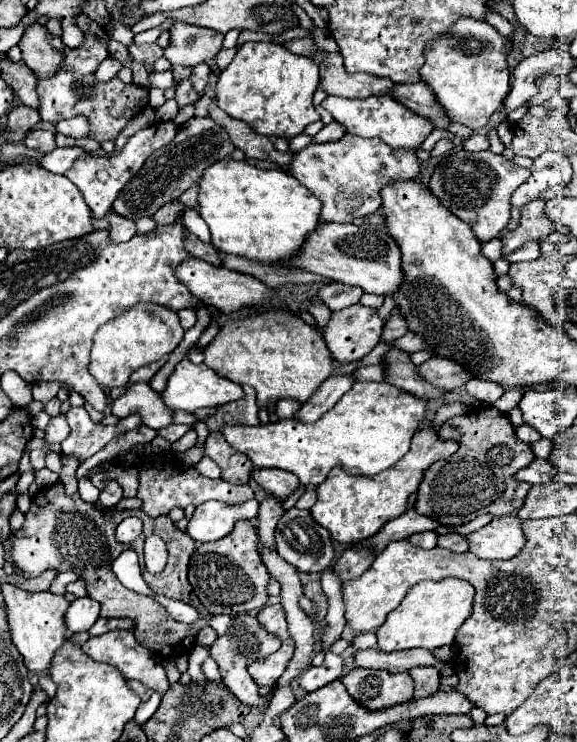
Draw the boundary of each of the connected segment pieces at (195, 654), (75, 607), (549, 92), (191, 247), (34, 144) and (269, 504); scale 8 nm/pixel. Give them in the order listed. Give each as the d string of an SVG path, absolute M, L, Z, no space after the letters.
M195 645L189 651L189 669L187 673L191 675L191 681L199 687L207 687L207 677L203 675L203 661L209 657L209 649L203 645Z
M81 597L75 599L67 613L65 613L65 625L71 633L77 631L87 631L99 617L99 603L93 601L91 597Z
M549 71L549 73L538 77L537 85L539 85L541 93L539 93L537 97L533 97L533 101L529 101L529 103L531 103L531 105L541 105L541 103L545 103L549 97L553 97L560 89L560 79L561 77L556 76L554 71Z
M187 231L187 251L191 253L191 257L195 257L195 259L203 259L203 261L207 261L207 263L211 263L211 265L223 265L221 263L221 257L219 257L219 253L213 249L213 245L211 243L203 243L203 241L199 241L195 235L191 235L189 231Z
M33 129L33 133L25 139L25 147L41 151L41 153L51 153L57 145L55 145L55 133L53 131L41 131L41 129Z
M265 495L265 499L259 503L259 515L257 515L257 519L259 519L259 527L257 527L259 537L265 539L271 549L275 549L275 545L273 545L273 529L275 529L277 521L279 521L279 517L283 513L285 511L283 511L281 503L271 495Z

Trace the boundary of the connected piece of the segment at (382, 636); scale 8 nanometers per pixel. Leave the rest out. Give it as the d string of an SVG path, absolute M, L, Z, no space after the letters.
M461 579L443 581L423 581L407 593L397 609L393 609L385 623L377 629L377 645L381 651L405 651L413 647L437 649L451 645L459 625L469 617L473 603L473 587Z

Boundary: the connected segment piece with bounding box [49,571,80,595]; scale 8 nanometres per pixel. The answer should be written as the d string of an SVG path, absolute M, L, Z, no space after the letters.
M73 571L62 572L54 579L49 591L53 594L64 595L65 587L79 578L80 576Z

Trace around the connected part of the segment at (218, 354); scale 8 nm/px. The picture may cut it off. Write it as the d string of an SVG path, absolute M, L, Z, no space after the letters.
M283 309L229 321L205 347L203 355L205 365L221 377L251 385L257 391L259 407L267 407L269 401L281 399L305 403L335 369L335 359L331 357L321 331Z

